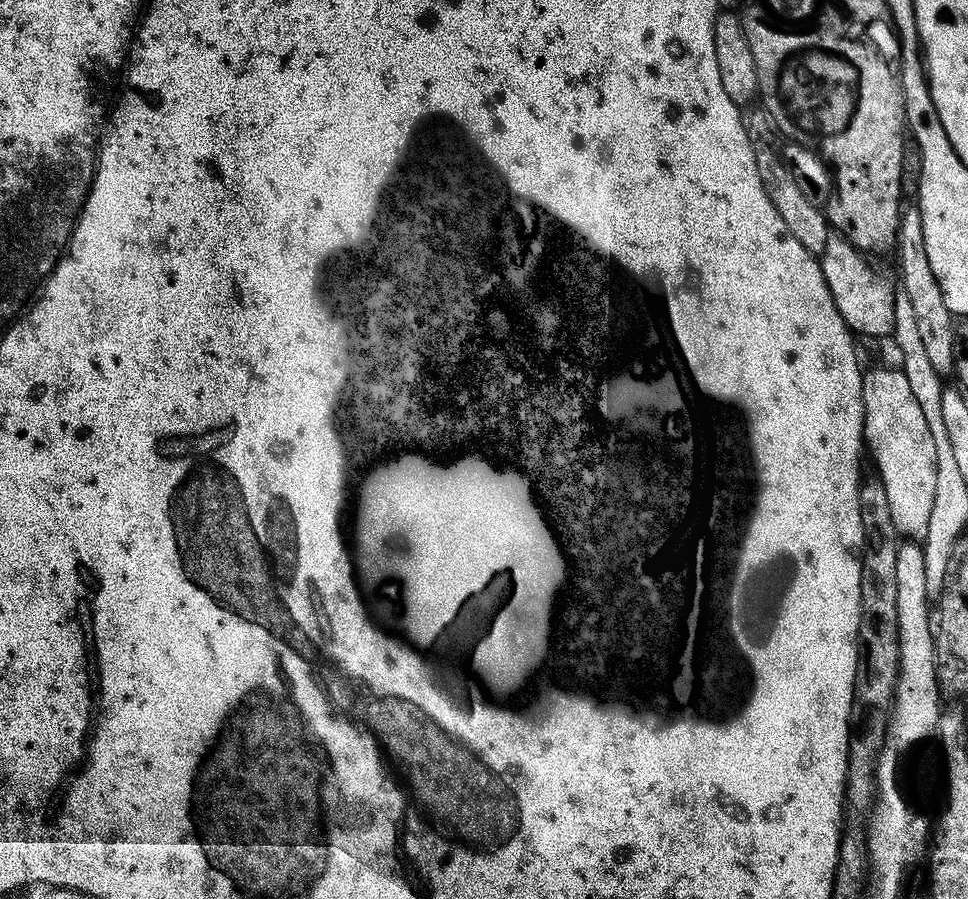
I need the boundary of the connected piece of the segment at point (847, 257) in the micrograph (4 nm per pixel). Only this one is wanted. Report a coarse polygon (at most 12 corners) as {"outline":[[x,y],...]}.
{"outline":[[837,232],[820,253],[849,331],[889,337],[896,280]]}

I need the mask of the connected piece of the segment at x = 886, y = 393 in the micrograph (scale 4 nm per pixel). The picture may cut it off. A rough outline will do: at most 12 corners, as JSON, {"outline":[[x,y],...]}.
{"outline":[[867,369],[864,439],[893,527],[924,540],[934,438],[903,369]]}

